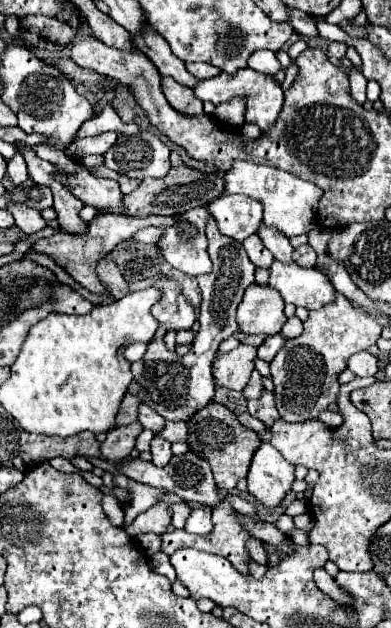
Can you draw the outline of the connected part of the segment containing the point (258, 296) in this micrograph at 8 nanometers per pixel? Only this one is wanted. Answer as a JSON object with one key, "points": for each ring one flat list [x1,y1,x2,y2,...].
{"points":[[250,284,238,306,236,320,244,334,278,334,286,324,282,296,278,296,268,284]]}

